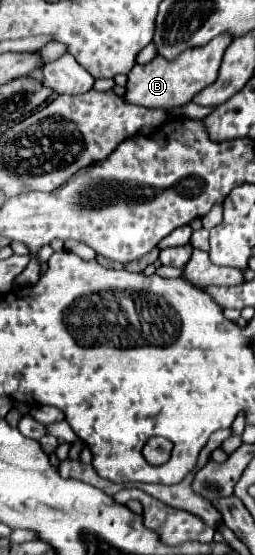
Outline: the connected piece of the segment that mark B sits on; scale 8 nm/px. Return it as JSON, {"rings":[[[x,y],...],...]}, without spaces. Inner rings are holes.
{"rings":[[[223,32],[205,46],[195,46],[195,48],[183,50],[173,60],[167,60],[157,54],[149,64],[135,64],[133,70],[127,74],[129,80],[127,80],[125,100],[131,104],[137,104],[137,106],[163,108],[163,110],[171,110],[171,108],[191,102],[197,92],[201,92],[203,88],[207,88],[211,82],[217,80],[223,54],[231,42],[233,42],[233,36]]]}

